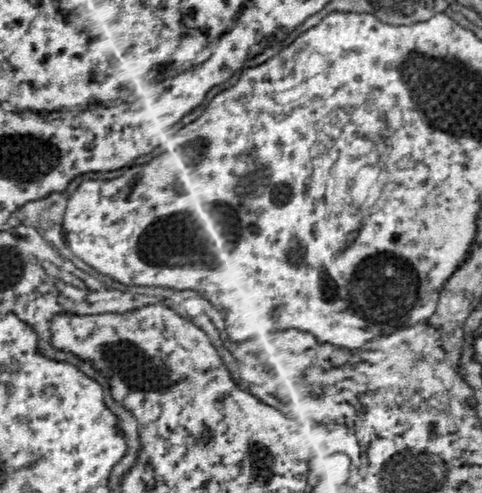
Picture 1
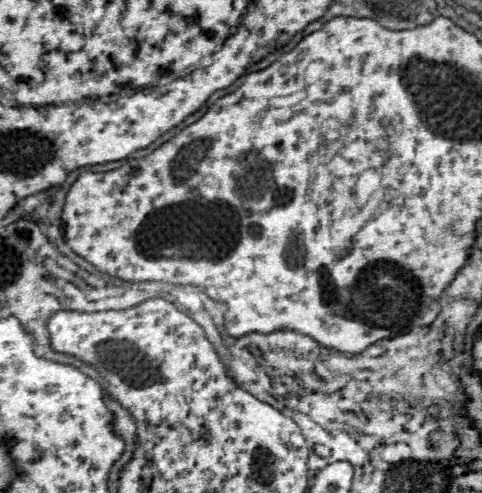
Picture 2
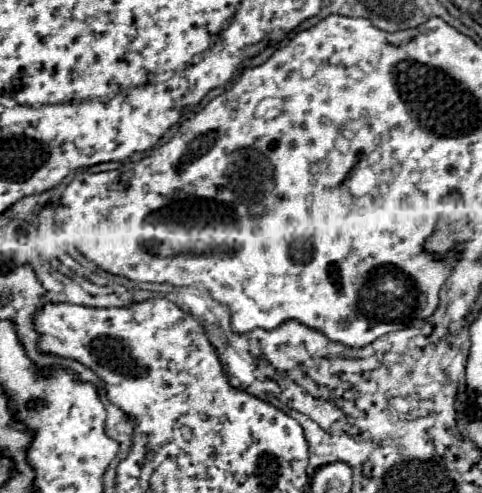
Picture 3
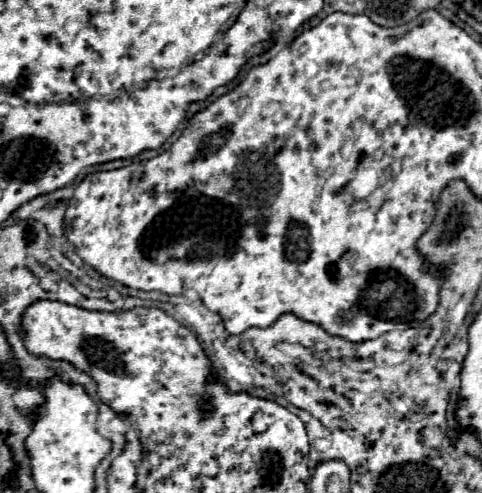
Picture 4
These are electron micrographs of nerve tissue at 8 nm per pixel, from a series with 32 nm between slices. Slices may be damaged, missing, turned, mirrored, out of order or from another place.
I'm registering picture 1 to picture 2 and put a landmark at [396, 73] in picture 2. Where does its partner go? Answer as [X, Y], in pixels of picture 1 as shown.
[393, 68]

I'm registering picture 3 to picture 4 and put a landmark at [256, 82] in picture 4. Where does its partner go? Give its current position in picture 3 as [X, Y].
[251, 81]

